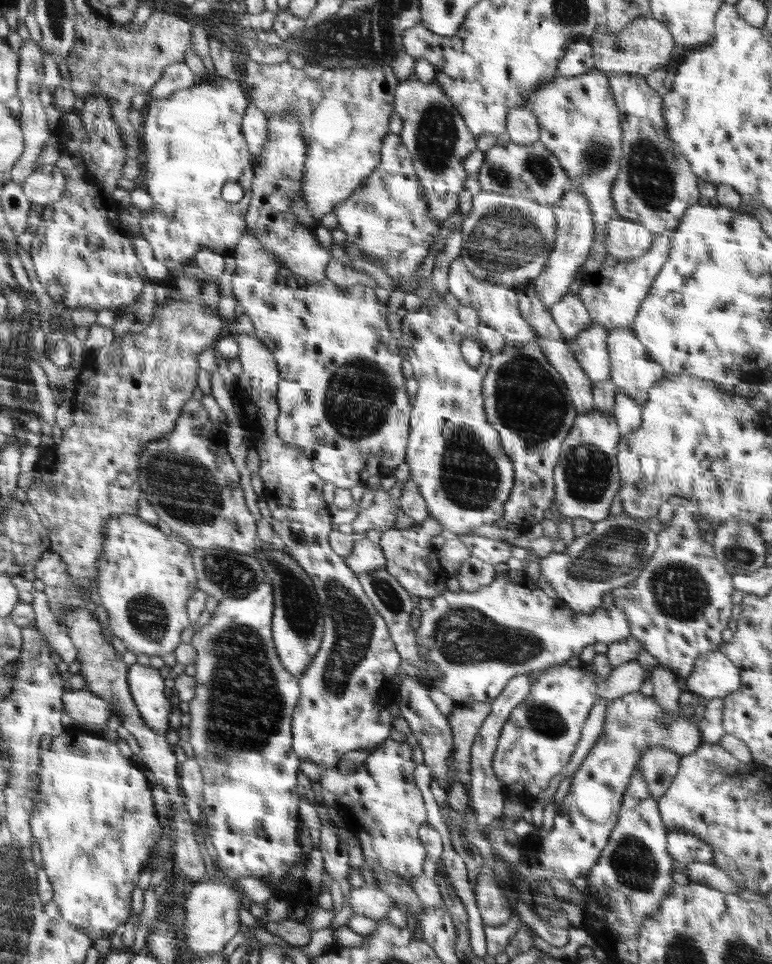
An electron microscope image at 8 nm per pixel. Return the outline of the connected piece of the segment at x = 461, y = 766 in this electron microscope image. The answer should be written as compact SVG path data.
M476 702L472 704L456 704L450 715L447 717L448 725L453 733L453 761L452 768L456 769L457 780L460 781L465 788L469 788L471 780L471 747L476 739L478 730L482 727L484 720L491 712L491 703Z

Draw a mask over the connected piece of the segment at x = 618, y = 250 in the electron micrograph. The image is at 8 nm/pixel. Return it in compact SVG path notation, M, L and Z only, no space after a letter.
M617 216L606 224L604 247L618 262L630 262L650 251L652 236L642 225Z

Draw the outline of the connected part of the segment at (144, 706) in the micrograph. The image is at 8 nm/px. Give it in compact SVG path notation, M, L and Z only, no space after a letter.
M134 663L129 670L130 692L137 705L142 720L154 734L168 734L169 717L173 708L170 704L170 687L165 686L165 679L149 665Z

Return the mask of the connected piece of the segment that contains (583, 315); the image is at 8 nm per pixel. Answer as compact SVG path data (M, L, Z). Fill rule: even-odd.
M578 295L563 296L549 311L566 341L574 340L593 323Z

